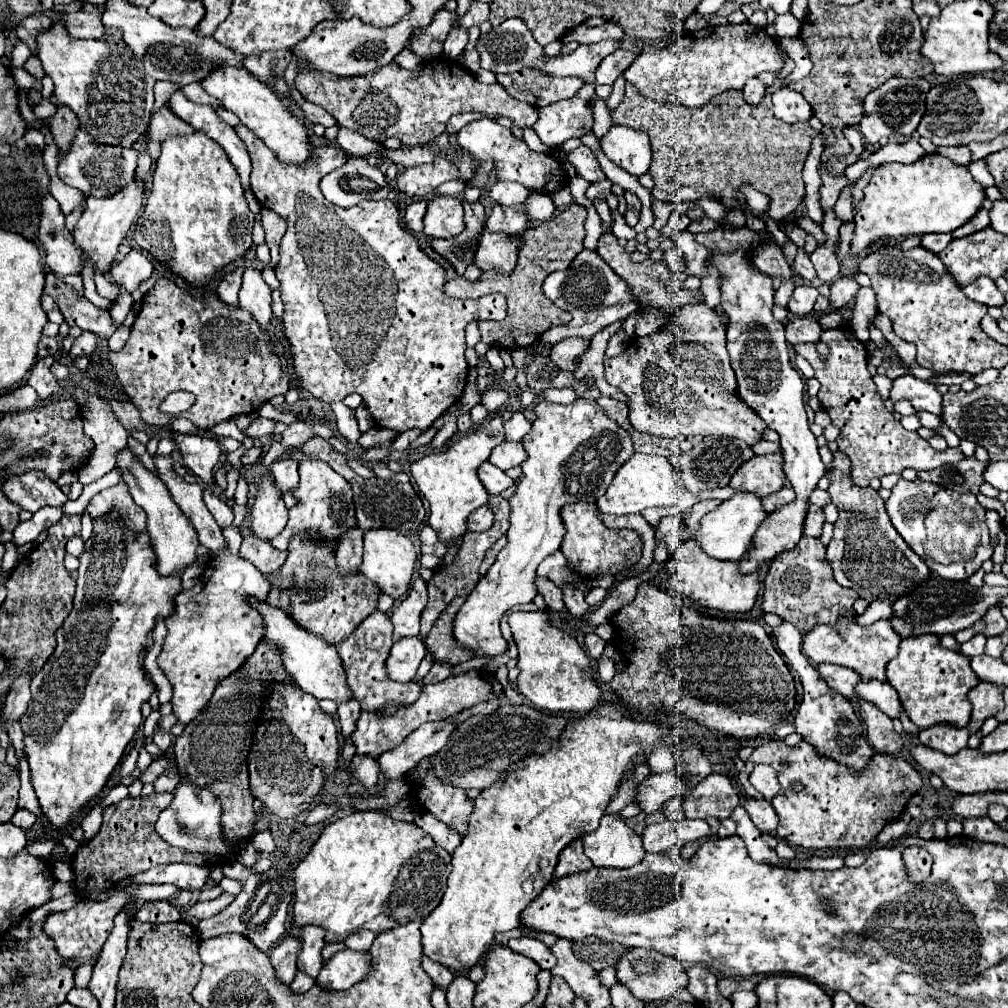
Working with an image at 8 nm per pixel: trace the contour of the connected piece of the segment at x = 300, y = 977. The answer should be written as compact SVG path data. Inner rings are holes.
M298 972L296 974L296 978L294 978L294 982L290 984L290 988L292 988L292 992L298 992L298 994L302 994L302 992L306 992L306 990L310 990L314 986L314 978L310 978L310 976L306 976L304 972Z

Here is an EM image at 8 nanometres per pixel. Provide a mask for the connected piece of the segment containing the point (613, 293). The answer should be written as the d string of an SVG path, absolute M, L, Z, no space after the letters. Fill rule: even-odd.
M582 250L580 256L570 264L570 268L566 268L562 272L548 274L542 288L544 288L544 294L558 308L572 314L572 320L566 326L550 328L540 336L540 344L544 348L552 348L556 342L570 338L570 336L592 338L596 332L600 332L608 324L612 324L616 320L624 320L630 314L634 314L636 310L640 310L638 300L634 298L626 280L618 278L618 274L614 274L606 266L606 262L596 252L590 252L590 250Z

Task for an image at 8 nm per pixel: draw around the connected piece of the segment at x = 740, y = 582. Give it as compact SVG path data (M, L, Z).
M686 540L666 563L666 570L670 572L668 586L677 593L680 598L692 598L700 604L722 610L722 612L748 612L756 596L760 592L760 572L744 574L740 570L740 562L736 560L716 560L702 552L696 540Z

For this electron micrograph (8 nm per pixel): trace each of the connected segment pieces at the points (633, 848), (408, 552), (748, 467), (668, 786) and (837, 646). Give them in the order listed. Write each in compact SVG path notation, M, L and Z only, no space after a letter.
M606 814L594 832L584 834L584 852L594 866L630 868L642 860L644 846L620 814Z
M374 528L366 530L364 534L364 562L362 562L362 574L368 576L384 594L390 594L392 598L402 598L408 592L412 572L416 566L416 548L412 540L398 532L396 528Z
M782 454L754 456L744 462L732 476L730 486L734 490L750 490L758 496L768 496L778 492L786 482L786 474L782 470Z
M668 770L664 774L652 774L648 776L640 788L638 788L638 796L636 802L640 804L642 812L650 814L662 808L662 804L678 794L682 794L686 790L684 782L678 778L676 770Z
M844 618L838 624L838 628L820 626L808 632L802 642L802 652L806 652L812 664L822 664L822 662L840 664L840 666L854 668L864 680L886 682L884 668L888 660L892 660L898 654L898 644L900 644L900 636L890 628L888 620L878 620L872 626L864 628L864 626L858 626L854 618Z

